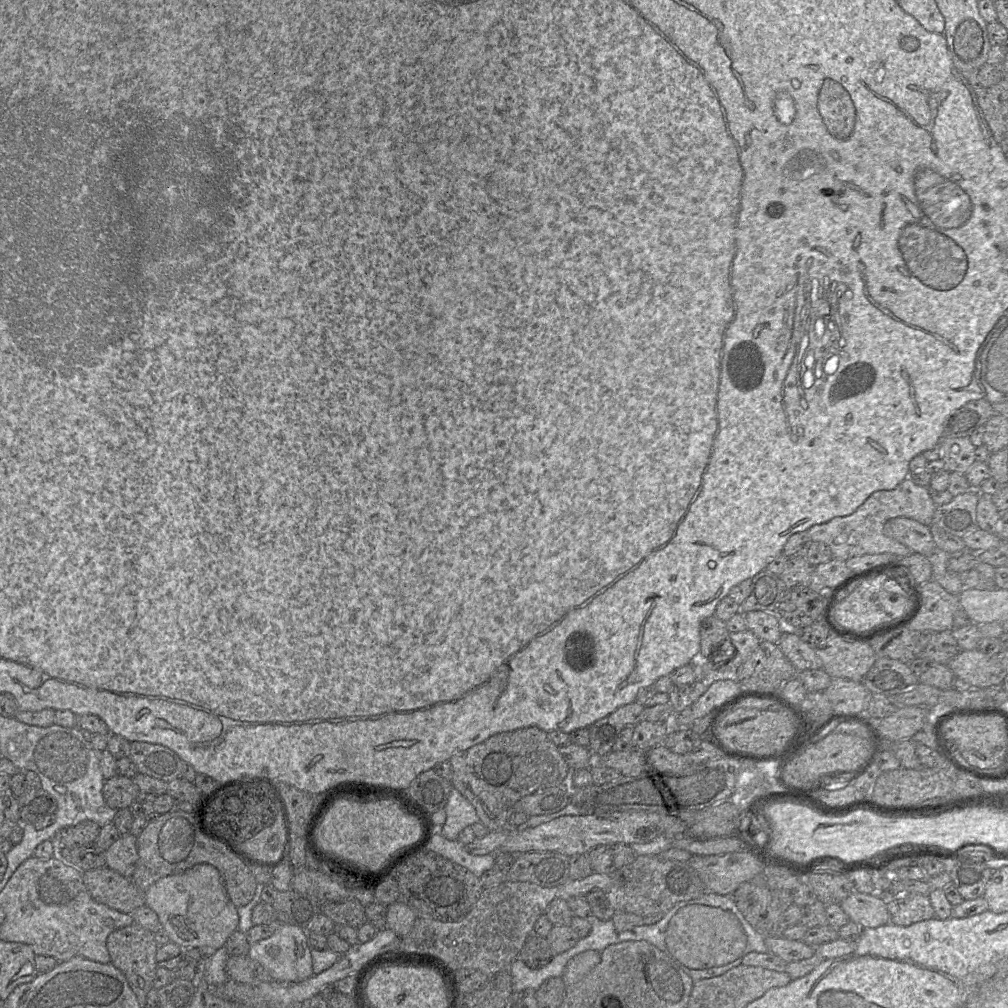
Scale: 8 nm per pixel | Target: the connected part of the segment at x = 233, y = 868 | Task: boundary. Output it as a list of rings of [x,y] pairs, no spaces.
[[[173,809],[165,814],[152,815],[137,836],[138,861],[131,881],[141,891],[146,890],[159,879],[182,873],[197,864],[215,867],[223,880],[226,892],[236,907],[247,905],[254,897],[257,882],[250,870],[226,845],[210,835],[204,821],[195,813]]]

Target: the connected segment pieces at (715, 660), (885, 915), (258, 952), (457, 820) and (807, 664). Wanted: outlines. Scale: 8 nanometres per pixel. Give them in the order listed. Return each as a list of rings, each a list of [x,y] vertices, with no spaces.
[[[750,630],[730,633],[711,657],[699,653],[689,663],[696,671],[697,680],[735,678],[740,665],[755,650],[761,640]]]
[[[853,892],[840,903],[850,920],[863,928],[877,928],[890,922],[887,902],[879,894]]]
[[[280,924],[269,938],[251,943],[248,956],[266,970],[272,981],[300,982],[314,975],[307,931],[298,926]]]
[[[453,787],[444,809],[446,821],[437,831],[448,840],[458,840],[464,828],[479,821],[474,806]]]
[[[782,633],[778,645],[796,671],[822,668],[816,648],[803,641],[800,633]]]

